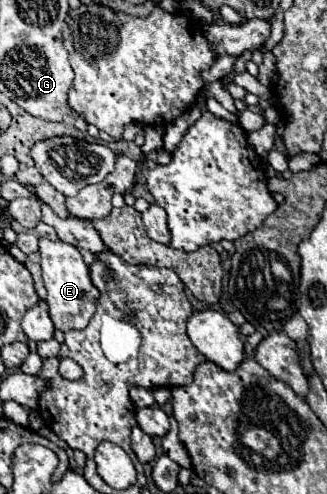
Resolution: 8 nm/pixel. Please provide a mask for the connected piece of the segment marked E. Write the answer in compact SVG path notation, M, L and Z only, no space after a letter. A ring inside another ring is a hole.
M40 239L40 255L42 255L44 287L48 291L46 303L54 327L64 333L70 329L84 329L96 311L98 289L90 283L90 269L84 263L80 251L64 241Z

